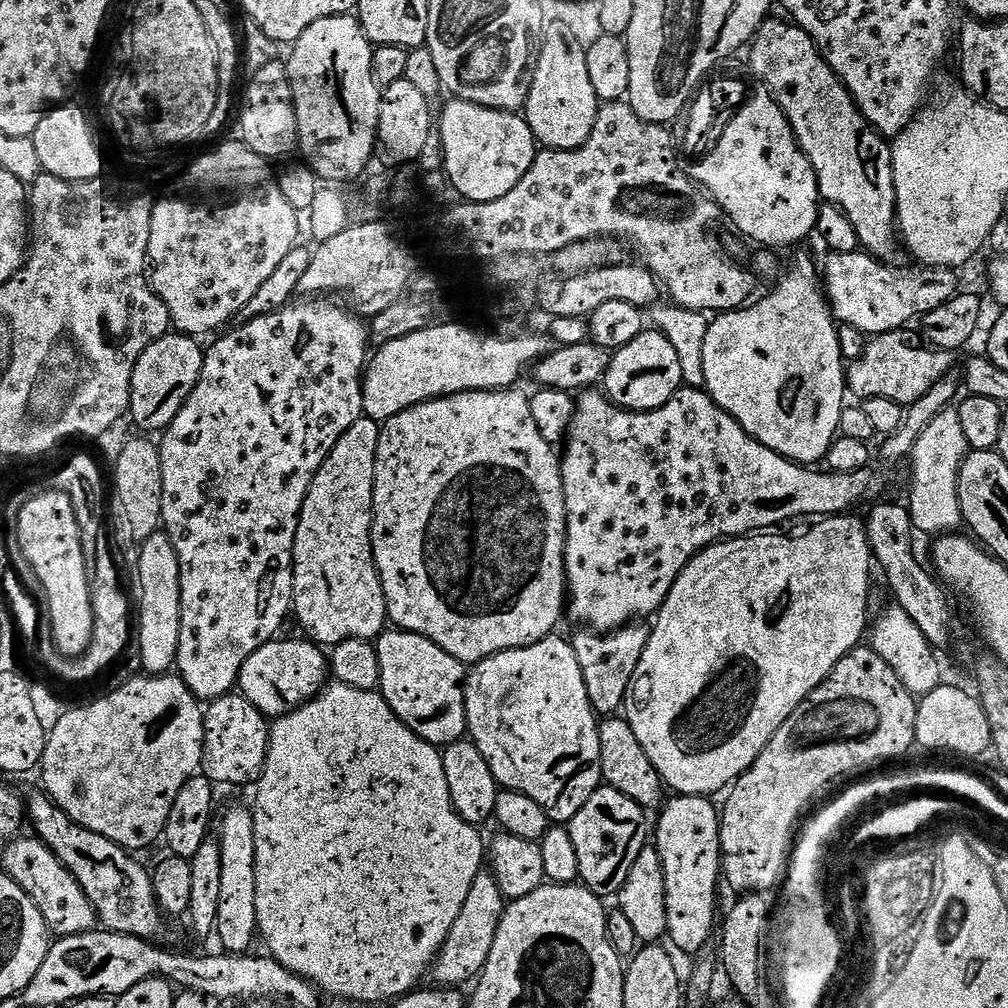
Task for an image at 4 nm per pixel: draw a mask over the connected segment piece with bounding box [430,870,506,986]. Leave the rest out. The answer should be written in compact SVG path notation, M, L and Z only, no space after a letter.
M481 870L474 878L474 886L470 886L470 894L466 894L466 906L462 906L458 922L450 926L450 934L430 969L431 979L436 979L433 981L437 985L464 986L467 980L472 982L479 977L490 958L490 946L494 946L494 934L498 934L505 907L506 901L496 877L491 871Z

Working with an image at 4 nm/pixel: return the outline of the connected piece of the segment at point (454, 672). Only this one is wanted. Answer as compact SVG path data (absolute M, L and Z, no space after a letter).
M385 630L375 641L380 667L381 691L392 712L418 738L427 744L447 746L465 739L466 668L446 650L424 636L403 630Z

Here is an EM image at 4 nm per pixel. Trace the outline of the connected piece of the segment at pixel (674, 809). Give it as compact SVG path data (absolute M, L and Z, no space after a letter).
M680 796L663 805L664 813L654 824L654 845L662 858L662 870L666 878L667 939L673 940L684 952L703 953L712 931L717 931L716 891L722 885L722 853L720 850L720 812L707 796Z

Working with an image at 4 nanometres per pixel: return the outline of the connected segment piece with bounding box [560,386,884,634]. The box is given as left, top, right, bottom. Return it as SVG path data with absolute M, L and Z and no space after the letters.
M682 386L661 408L649 412L630 412L627 408L619 408L600 390L585 390L575 397L575 401L576 409L566 433L566 443L563 445L565 448L564 452L562 448L560 462L568 515L568 530L564 542L564 575L566 592L570 597L570 616L572 612L573 618L580 623L580 626L587 626L594 632L607 634L633 622L643 621L640 620L643 616L655 617L664 604L664 599L670 594L678 574L682 574L686 565L711 544L719 544L722 540L738 536L764 534L769 530L779 529L776 527L786 523L787 520L800 520L803 516L816 516L815 518L842 516L856 510L863 500L876 502L883 497L880 495L884 492L884 476L880 472L875 472L875 467L869 466L857 472L831 470L816 472L820 470L813 470L811 467L797 464L794 460L788 460L785 456L780 456L774 450L759 444L753 436L748 436L746 430L742 430L742 426L734 417L723 412L707 391L699 388Z

